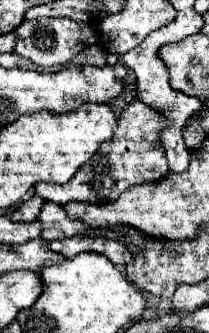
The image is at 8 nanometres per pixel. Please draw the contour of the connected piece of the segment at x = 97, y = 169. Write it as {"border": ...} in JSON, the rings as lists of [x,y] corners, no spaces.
{"border":[[[134,100],[128,104],[120,118],[118,118],[118,130],[106,146],[100,150],[100,158],[88,160],[70,182],[66,184],[54,184],[54,182],[38,182],[34,186],[34,194],[44,198],[46,202],[56,202],[60,206],[68,202],[92,202],[92,204],[104,204],[114,202],[124,190],[146,184],[146,182],[158,182],[168,174],[168,162],[164,156],[164,148],[160,146],[160,128],[164,128],[164,118],[156,114],[150,106],[144,106],[140,100]]]}

